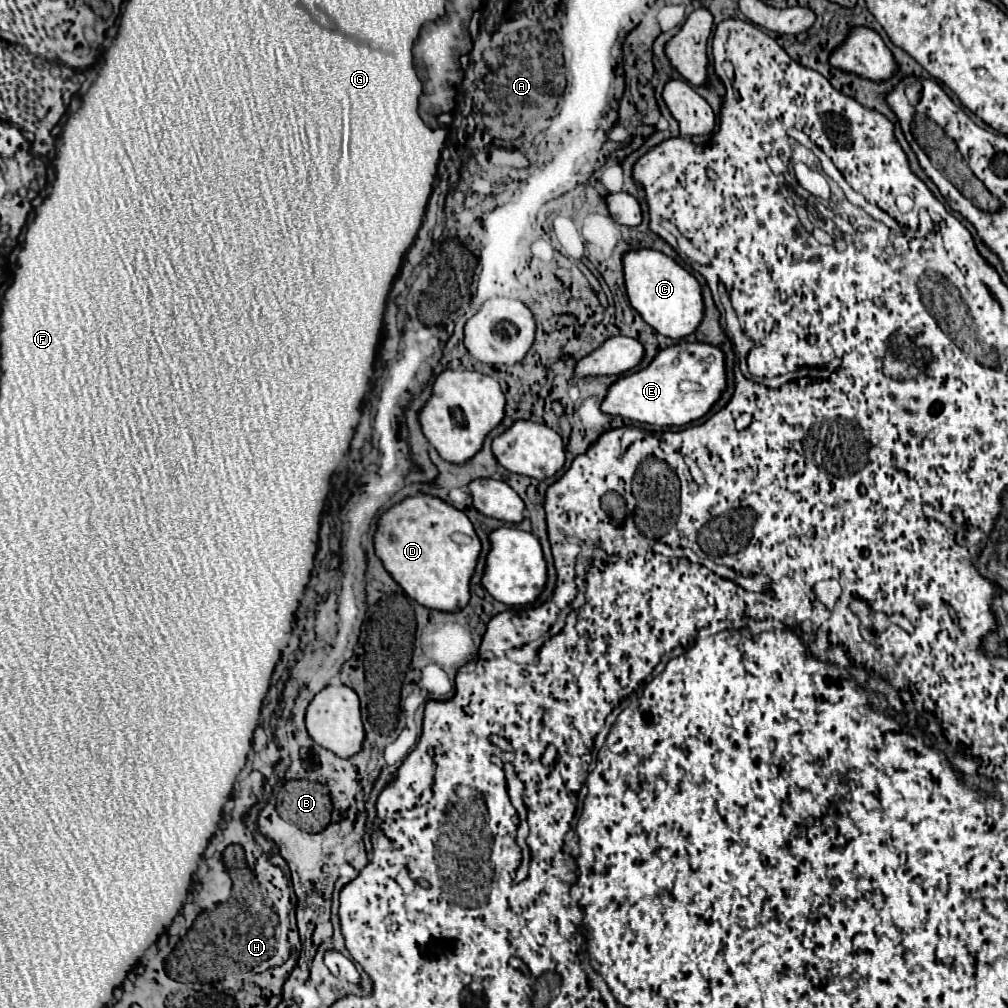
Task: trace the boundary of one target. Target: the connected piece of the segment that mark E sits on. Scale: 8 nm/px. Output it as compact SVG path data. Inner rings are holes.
M682 342L666 350L660 350L654 362L630 376L622 376L608 390L602 402L602 412L622 416L642 424L656 426L686 426L700 420L710 408L722 398L726 390L726 366L724 352L712 344ZM682 382L696 382L702 386L700 392L682 392Z

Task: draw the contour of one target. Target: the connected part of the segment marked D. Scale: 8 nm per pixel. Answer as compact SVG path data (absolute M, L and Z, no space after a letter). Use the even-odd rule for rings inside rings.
M428 494L406 498L378 520L374 548L392 578L418 604L442 612L458 612L468 604L470 578L476 570L482 544L462 510Z

